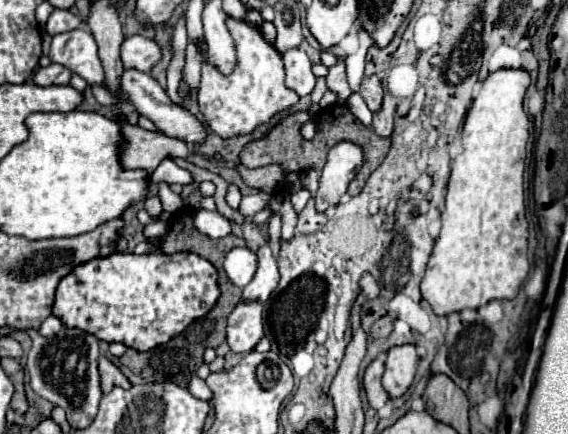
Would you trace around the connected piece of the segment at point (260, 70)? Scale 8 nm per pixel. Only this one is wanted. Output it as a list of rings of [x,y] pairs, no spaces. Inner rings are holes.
[[[227,16],[227,28],[231,32],[237,52],[237,64],[229,76],[221,74],[209,62],[205,40],[197,42],[199,50],[203,52],[197,104],[209,128],[223,140],[241,134],[253,134],[259,124],[267,124],[275,114],[281,114],[299,102],[297,92],[285,86],[285,68],[281,54],[271,42],[263,38],[261,30],[247,20],[237,20],[231,16]]]

